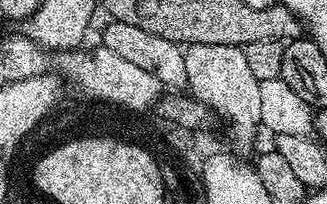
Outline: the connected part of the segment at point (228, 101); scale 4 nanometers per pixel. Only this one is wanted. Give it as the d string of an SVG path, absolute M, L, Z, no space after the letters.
M198 43L184 49L186 59L187 88L191 96L204 101L221 122L228 124L228 137L238 152L244 153L256 141L256 132L262 126L262 91L258 79L254 79L246 55L239 45L222 43Z

